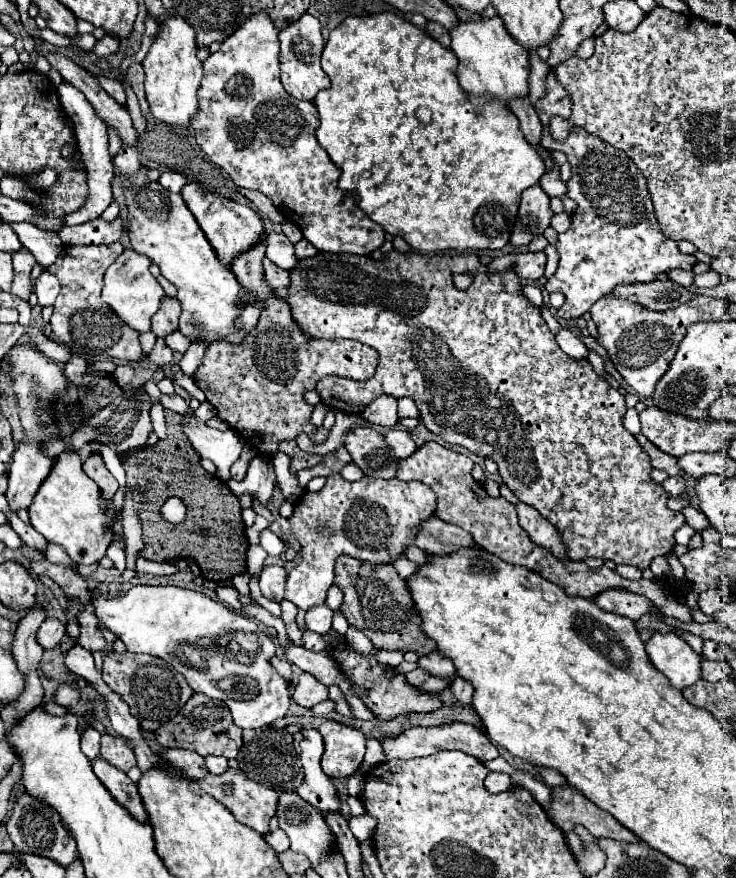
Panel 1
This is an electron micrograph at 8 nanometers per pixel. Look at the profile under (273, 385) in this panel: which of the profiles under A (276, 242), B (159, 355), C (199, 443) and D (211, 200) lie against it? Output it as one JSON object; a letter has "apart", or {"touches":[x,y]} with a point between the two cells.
{"A":{"touches":[265,247]},"B":"apart","C":{"touches":[237,434]},"D":{"touches":[245,251]}}

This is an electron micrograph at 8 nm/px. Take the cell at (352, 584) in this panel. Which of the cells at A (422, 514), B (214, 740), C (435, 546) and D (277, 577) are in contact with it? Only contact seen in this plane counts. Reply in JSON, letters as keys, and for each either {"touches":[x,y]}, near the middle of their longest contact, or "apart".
{"A":{"touches":[363,561]},"B":"apart","C":"apart","D":"apart"}

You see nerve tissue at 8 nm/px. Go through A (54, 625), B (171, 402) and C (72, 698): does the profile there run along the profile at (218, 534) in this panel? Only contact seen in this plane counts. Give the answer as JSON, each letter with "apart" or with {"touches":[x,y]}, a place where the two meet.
{"A":"apart","B":{"touches":[173,411]},"C":"apart"}

